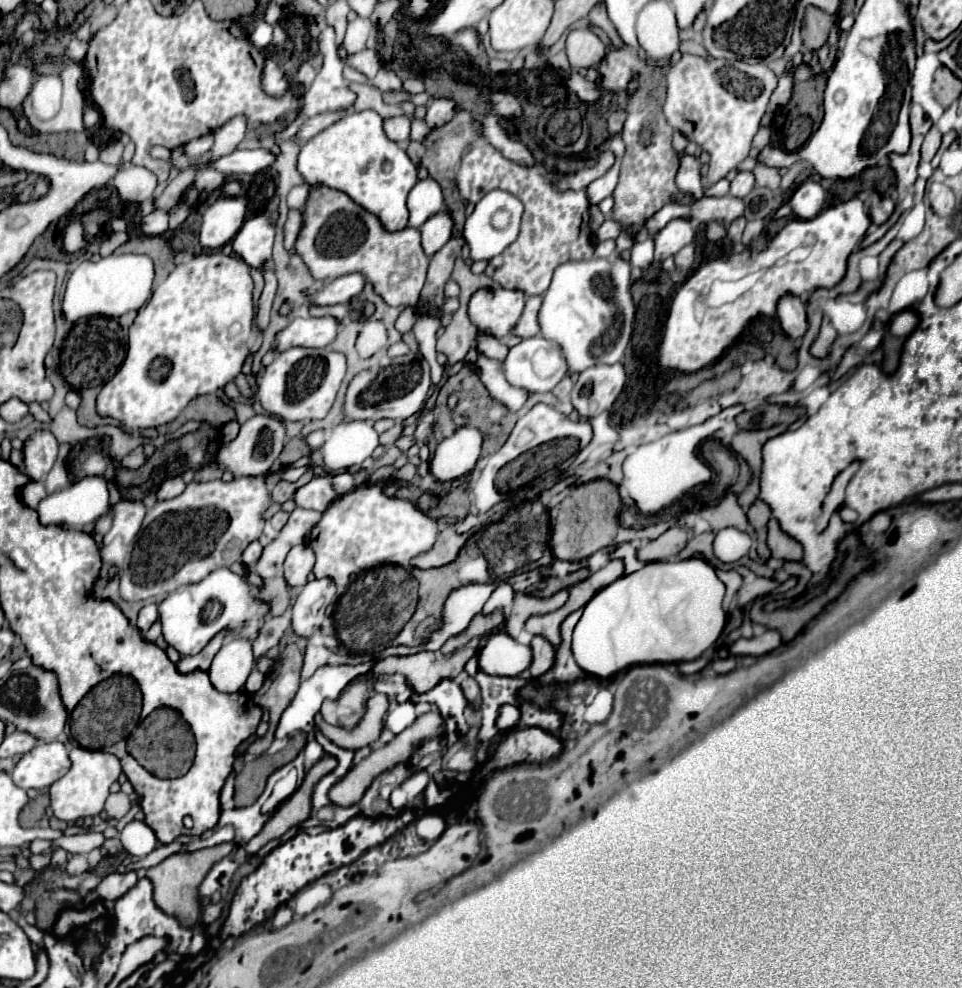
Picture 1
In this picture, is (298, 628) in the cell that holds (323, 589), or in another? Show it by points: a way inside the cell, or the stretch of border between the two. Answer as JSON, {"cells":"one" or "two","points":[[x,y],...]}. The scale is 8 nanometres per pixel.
{"cells":"one","points":[[300,611]]}

